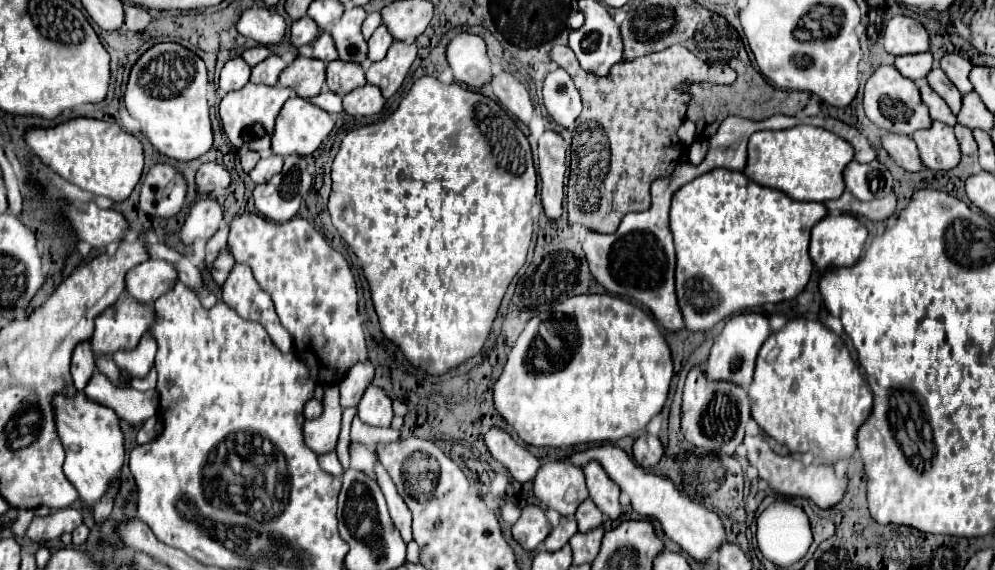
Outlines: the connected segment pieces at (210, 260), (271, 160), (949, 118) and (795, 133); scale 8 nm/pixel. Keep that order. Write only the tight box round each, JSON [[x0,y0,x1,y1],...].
[[205,223,229,272],[249,155,283,185],[919,83,955,127],[743,125,853,201]]

